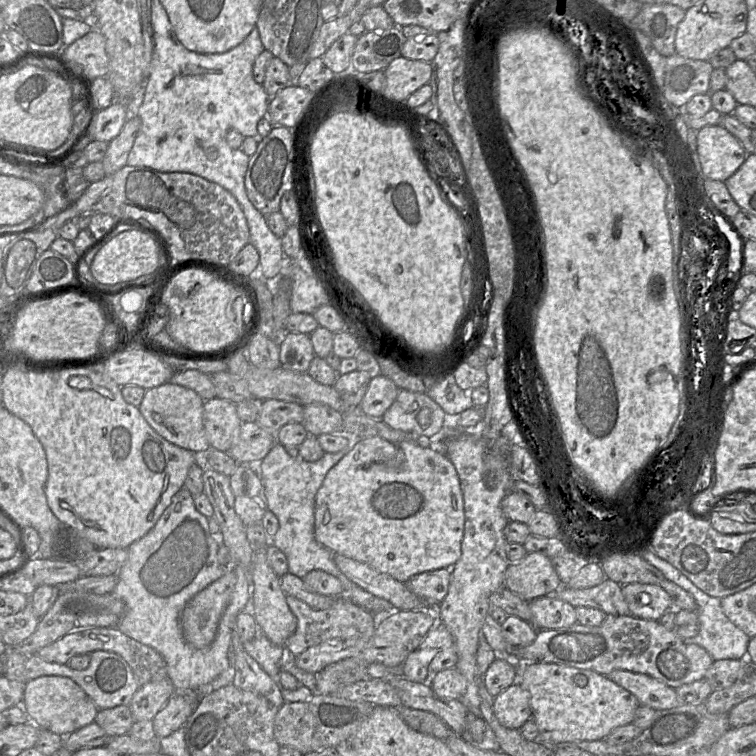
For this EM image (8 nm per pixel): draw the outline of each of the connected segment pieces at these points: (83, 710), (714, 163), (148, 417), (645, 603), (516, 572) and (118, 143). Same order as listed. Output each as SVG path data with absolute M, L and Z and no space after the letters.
M41 676L27 681L22 707L31 722L62 737L94 722L99 711L90 697L72 679L63 676Z
M720 124L702 127L696 140L702 172L708 179L724 182L747 156L741 143Z
M167 382L147 389L139 405L139 411L147 423L170 443L192 452L210 449L203 423L204 400L192 389Z
M630 583L621 586L629 615L659 621L661 616L673 607L671 597L660 585Z
M529 552L517 563L510 563L504 576L504 586L526 601L553 595L562 582L549 557Z
M130 115L121 132L109 142L107 151L102 159L106 176L127 165L128 155L141 125L142 121L138 115Z

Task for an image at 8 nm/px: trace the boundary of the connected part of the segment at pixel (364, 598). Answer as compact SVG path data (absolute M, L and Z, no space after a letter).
M276 442L255 467L264 487L267 509L277 517L279 522L279 529L276 535L270 539L270 543L285 554L288 561L288 573L301 579L313 570L321 570L335 576L341 581L346 598L372 613L377 620L382 620L394 611L390 604L352 583L336 566L333 559L334 554L320 545L314 536L316 494L329 470L349 451L350 447L337 453L325 453L316 462L306 462L300 456L291 457L284 446Z

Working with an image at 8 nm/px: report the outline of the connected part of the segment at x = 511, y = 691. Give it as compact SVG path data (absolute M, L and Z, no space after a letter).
M515 682L494 698L493 711L503 726L520 729L532 717L530 693Z

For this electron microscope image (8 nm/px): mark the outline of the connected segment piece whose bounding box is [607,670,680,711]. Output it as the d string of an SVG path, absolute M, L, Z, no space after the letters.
M614 670L607 677L632 693L642 706L656 711L680 706L675 689L649 675L627 670Z

